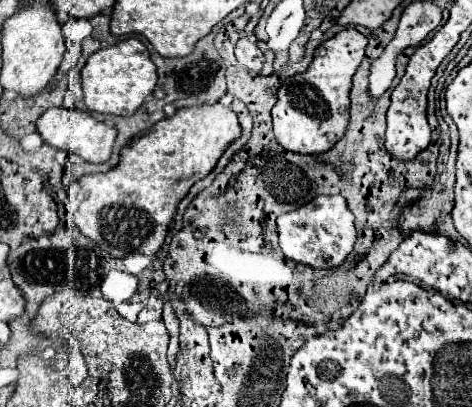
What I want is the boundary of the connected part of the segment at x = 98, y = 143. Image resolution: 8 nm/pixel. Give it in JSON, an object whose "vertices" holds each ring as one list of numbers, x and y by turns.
{"vertices":[[53,107,47,109,39,119,37,119,37,133,43,137,43,141,55,149,63,149,67,153,75,153,83,157,89,163,105,163,111,157,113,143,117,139,115,127,109,127,97,119,91,117,87,111,79,109,65,109,65,107]]}

